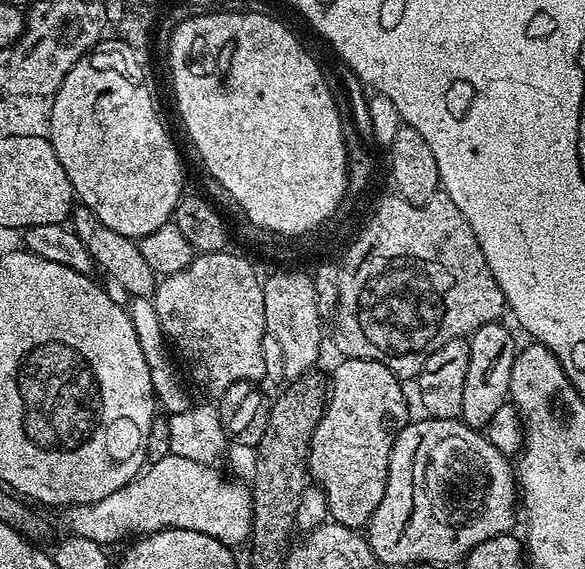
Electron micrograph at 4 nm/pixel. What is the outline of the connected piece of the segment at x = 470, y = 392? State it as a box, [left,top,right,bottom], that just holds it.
[459,321,518,430]

